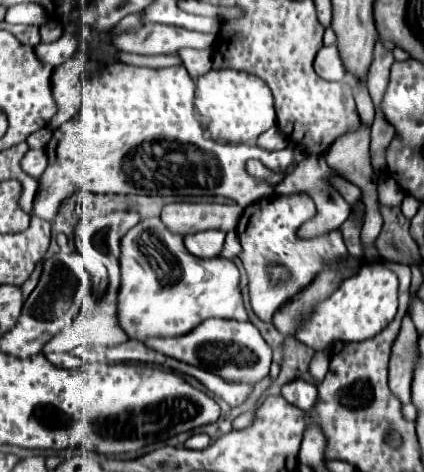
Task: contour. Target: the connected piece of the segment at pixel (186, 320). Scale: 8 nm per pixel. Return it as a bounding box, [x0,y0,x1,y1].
[118,217,246,339]

